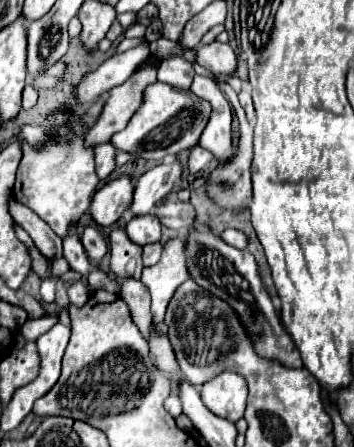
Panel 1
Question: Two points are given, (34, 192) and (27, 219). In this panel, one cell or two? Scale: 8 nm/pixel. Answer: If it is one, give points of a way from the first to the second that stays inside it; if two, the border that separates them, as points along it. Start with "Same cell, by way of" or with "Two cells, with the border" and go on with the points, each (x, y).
Two cells, with the border (12, 196), (16, 198), (16, 201), (32, 209), (40, 219), (43, 219), (52, 228), (52, 231), (58, 237), (63, 238)

